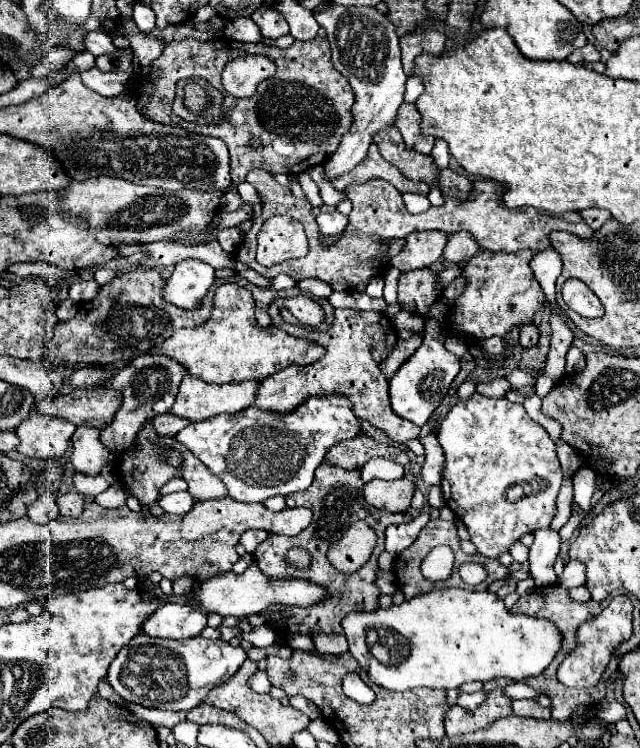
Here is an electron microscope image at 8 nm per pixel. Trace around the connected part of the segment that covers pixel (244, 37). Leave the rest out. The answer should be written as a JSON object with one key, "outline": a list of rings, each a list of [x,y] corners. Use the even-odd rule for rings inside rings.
{"outline":[[[250,17],[232,19],[226,25],[226,37],[236,39],[236,41],[248,41],[248,43],[262,43],[262,39],[264,39],[258,25]]]}

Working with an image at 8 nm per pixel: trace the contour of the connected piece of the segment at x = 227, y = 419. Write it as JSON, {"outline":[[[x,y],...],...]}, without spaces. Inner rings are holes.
{"outline":[[[332,395],[332,397],[310,397],[294,413],[286,415],[268,413],[256,407],[242,409],[240,413],[220,413],[208,421],[190,423],[176,435],[176,441],[182,443],[188,451],[192,451],[194,457],[198,457],[204,465],[208,465],[208,469],[216,477],[224,481],[232,499],[252,503],[252,501],[264,501],[274,495],[290,495],[308,489],[314,479],[316,467],[324,461],[326,451],[334,443],[342,439],[352,439],[358,433],[360,425],[352,413],[352,403],[346,397]]]}

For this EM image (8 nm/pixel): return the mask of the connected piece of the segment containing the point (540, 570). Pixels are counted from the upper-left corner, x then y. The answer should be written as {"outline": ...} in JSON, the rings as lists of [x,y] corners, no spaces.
{"outline":[[[542,529],[534,533],[536,539],[530,547],[530,577],[536,581],[536,585],[554,585],[556,573],[554,563],[560,549],[560,537],[556,531]]]}

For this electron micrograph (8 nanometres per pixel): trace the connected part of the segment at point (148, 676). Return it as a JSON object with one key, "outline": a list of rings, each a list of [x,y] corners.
{"outline":[[[138,633],[128,641],[108,669],[108,683],[126,701],[140,703],[144,707],[158,709],[192,709],[202,705],[208,691],[226,683],[236,675],[240,665],[248,659],[248,653],[240,645],[230,645],[222,639],[160,639]]]}

